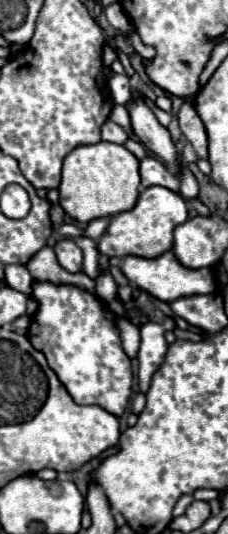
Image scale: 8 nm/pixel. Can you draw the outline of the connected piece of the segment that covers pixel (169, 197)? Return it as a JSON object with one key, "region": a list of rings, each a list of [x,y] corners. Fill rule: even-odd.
{"region":[[[147,187],[139,193],[133,209],[115,215],[97,243],[99,255],[103,261],[109,257],[127,257],[137,255],[145,259],[155,259],[173,247],[173,229],[187,221],[187,203],[179,193],[161,187]]]}

